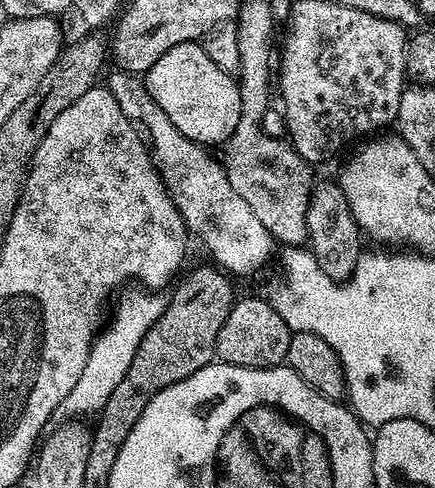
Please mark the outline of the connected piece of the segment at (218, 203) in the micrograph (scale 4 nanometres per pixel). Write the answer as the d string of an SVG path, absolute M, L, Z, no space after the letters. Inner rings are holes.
M118 70L112 73L105 80L105 87L113 94L113 98L117 98L117 106L121 106L132 124L145 133L151 161L155 163L159 177L167 187L173 206L177 206L188 233L194 239L196 236L216 260L212 261L232 277L251 276L258 268L265 267L277 242L269 230L261 226L261 221L257 219L257 214L253 214L245 198L233 190L222 163L216 157L214 160L204 145L185 138L181 130L169 122L165 112L153 102L146 83L138 75Z

